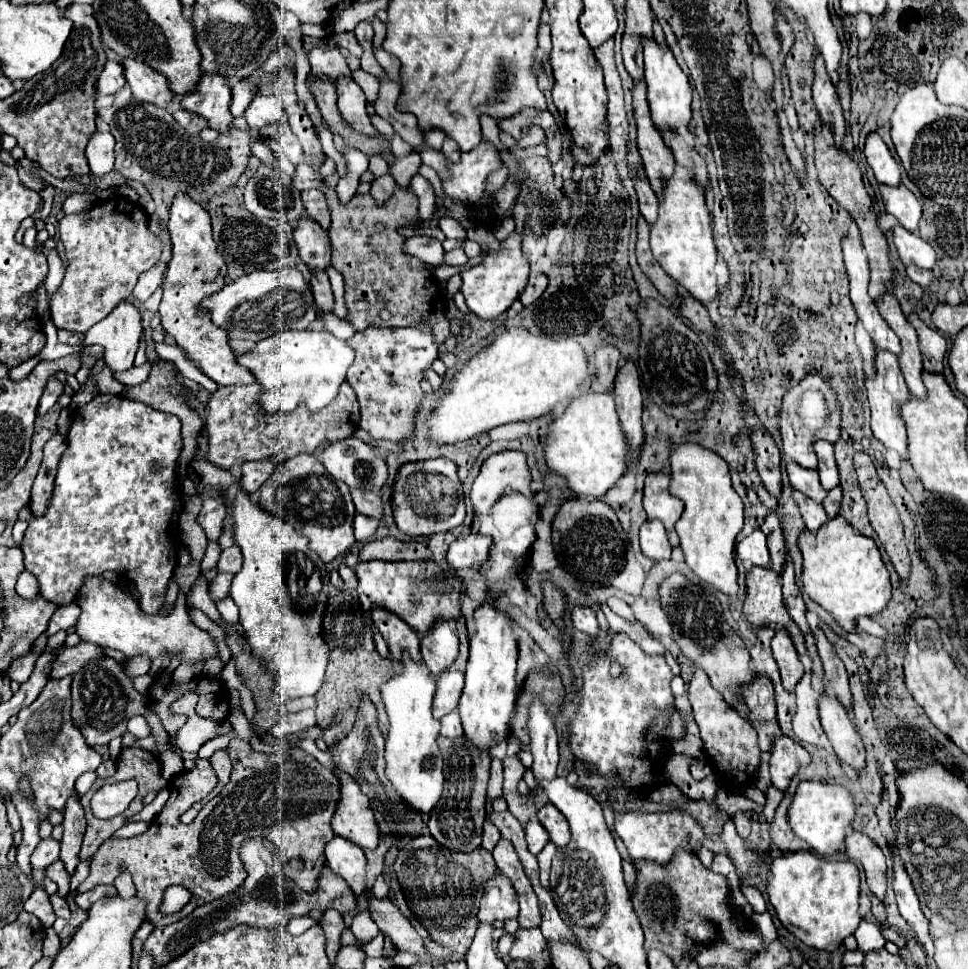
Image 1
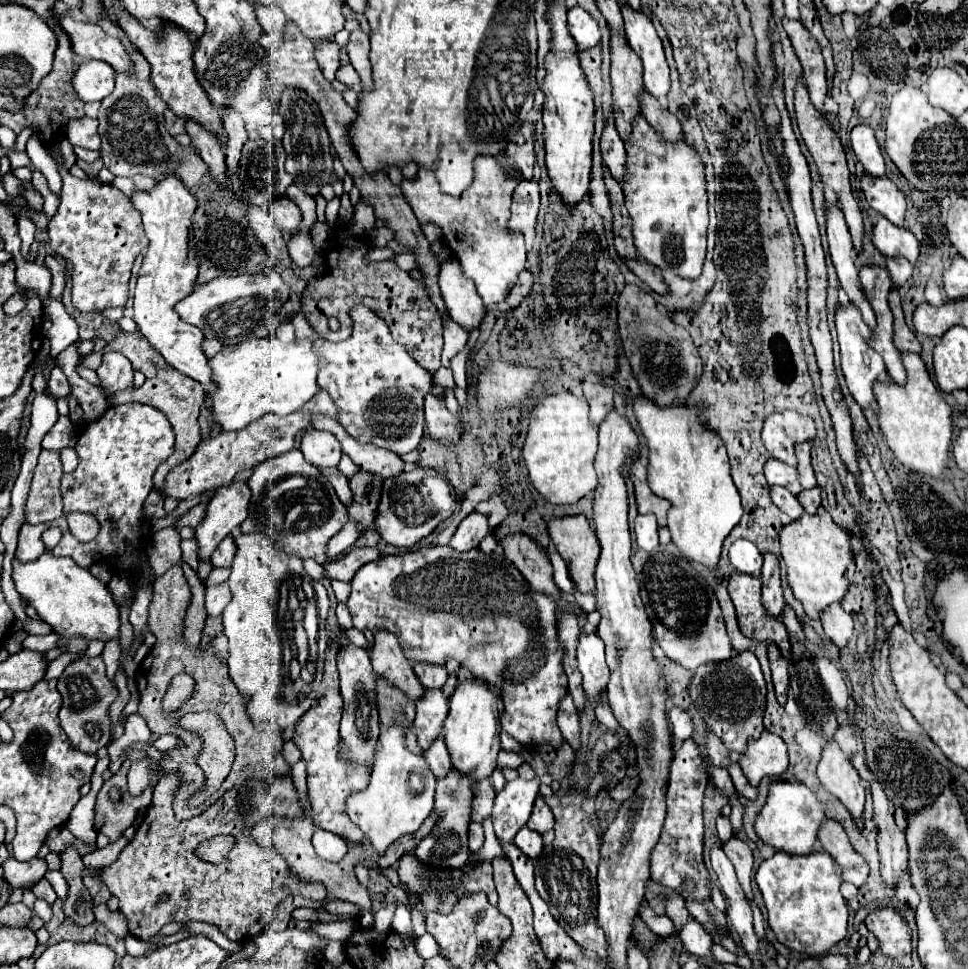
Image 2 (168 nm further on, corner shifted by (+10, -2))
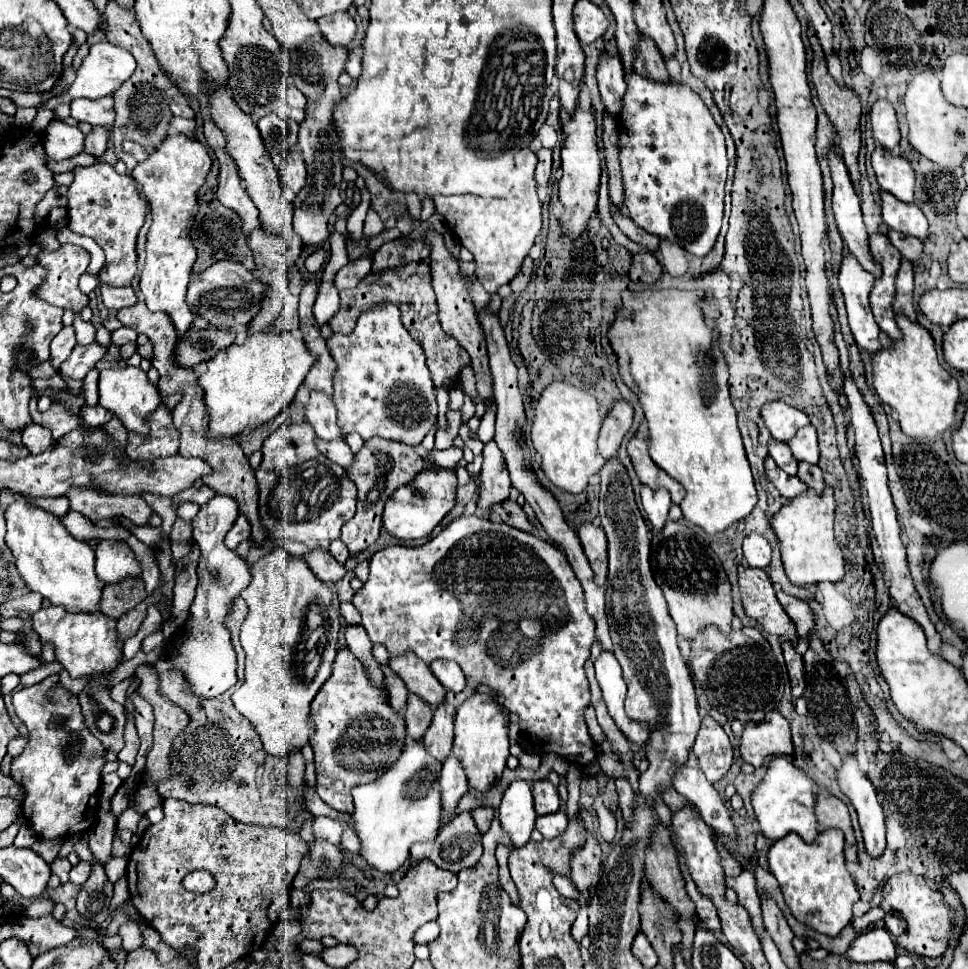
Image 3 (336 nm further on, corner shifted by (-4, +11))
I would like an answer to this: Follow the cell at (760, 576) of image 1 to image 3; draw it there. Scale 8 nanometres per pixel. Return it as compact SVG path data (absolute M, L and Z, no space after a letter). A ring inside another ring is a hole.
M739 566L737 584L739 584L745 614L757 620L767 634L785 636L793 646L797 646L799 638L795 626L791 624L791 618L775 598L773 582L769 580L767 572Z

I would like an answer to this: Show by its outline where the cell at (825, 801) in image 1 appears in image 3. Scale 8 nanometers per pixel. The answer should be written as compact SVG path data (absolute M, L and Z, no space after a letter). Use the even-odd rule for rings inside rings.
M773 758L767 766L767 774L751 794L751 806L755 810L759 832L769 840L779 840L789 832L797 832L803 840L811 842L819 832L813 810L815 790L815 782L803 774L803 770L795 768L787 758Z

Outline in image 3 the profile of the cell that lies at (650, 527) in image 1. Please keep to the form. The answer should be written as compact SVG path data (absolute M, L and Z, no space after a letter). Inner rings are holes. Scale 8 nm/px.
M643 486L641 488L641 502L643 502L643 508L645 508L647 518L653 524L653 528L661 530L663 524L667 522L667 514L669 514L669 506L671 506L669 492L665 488L651 490L649 486Z

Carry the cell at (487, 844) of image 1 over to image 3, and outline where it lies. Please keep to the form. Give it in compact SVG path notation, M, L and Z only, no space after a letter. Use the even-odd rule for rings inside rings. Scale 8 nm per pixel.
M475 808L471 814L473 814L473 820L477 824L477 830L481 834L485 834L489 830L489 826L491 826L491 820L495 816L495 810L493 808Z

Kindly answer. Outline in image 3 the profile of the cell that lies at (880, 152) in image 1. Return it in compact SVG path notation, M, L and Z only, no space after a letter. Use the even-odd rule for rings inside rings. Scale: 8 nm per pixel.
M877 100L871 106L871 130L877 144L887 150L895 150L895 146L899 144L899 126L891 102Z

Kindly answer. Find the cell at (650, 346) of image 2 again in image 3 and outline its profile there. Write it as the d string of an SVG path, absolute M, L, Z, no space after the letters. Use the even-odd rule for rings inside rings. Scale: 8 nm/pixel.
M653 252L633 254L633 262L631 262L629 276L637 284L653 286L661 278L661 264L657 262L657 258L655 258Z

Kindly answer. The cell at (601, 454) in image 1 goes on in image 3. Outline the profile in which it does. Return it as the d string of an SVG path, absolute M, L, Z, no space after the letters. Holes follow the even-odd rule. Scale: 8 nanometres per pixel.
M551 382L539 396L535 418L531 424L531 442L535 452L541 454L541 468L545 476L561 490L579 494L587 482L597 474L605 460L597 450L597 436L601 428L601 412L597 400L567 382Z

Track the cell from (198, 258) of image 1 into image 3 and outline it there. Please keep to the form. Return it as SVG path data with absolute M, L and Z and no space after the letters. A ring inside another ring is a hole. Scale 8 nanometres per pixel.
M169 134L159 144L159 148L143 162L133 168L133 178L141 186L143 196L151 204L153 224L147 232L145 242L145 266L139 278L139 290L147 302L147 308L163 310L171 316L179 332L189 330L193 314L187 308L185 294L191 278L191 266L195 262L195 248L189 238L189 220L197 208L197 190L205 182L205 176L211 168L211 158L207 148L187 134Z

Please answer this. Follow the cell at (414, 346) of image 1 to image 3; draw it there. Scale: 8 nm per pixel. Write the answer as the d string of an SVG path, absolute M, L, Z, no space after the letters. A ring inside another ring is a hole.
M381 304L375 310L365 312L357 320L357 328L351 334L333 334L333 338L327 340L327 346L337 362L337 372L333 378L333 400L337 406L337 426L341 432L357 432L363 440L381 436L409 446L421 444L437 418L435 386L431 384L423 350L403 328L395 304Z

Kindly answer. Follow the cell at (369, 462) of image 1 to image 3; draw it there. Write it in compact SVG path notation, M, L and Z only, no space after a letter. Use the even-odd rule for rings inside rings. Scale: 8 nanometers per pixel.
M312 391L305 406L306 420L315 434L325 440L333 440L343 436L337 426L337 410L334 402L323 391Z

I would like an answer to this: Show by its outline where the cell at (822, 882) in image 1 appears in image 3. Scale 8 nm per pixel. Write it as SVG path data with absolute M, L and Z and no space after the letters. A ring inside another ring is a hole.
M827 828L819 832L813 842L805 842L791 832L775 840L767 852L767 862L771 874L781 886L791 914L801 924L819 934L837 936L853 920L853 904L859 900L859 892L845 868L843 832L839 828Z

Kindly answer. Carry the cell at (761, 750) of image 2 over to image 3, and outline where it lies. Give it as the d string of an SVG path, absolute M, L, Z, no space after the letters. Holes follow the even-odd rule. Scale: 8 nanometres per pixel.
M777 710L767 712L763 722L759 724L747 722L743 728L739 750L743 760L753 764L755 768L763 766L775 756L791 754L793 744L789 722Z

